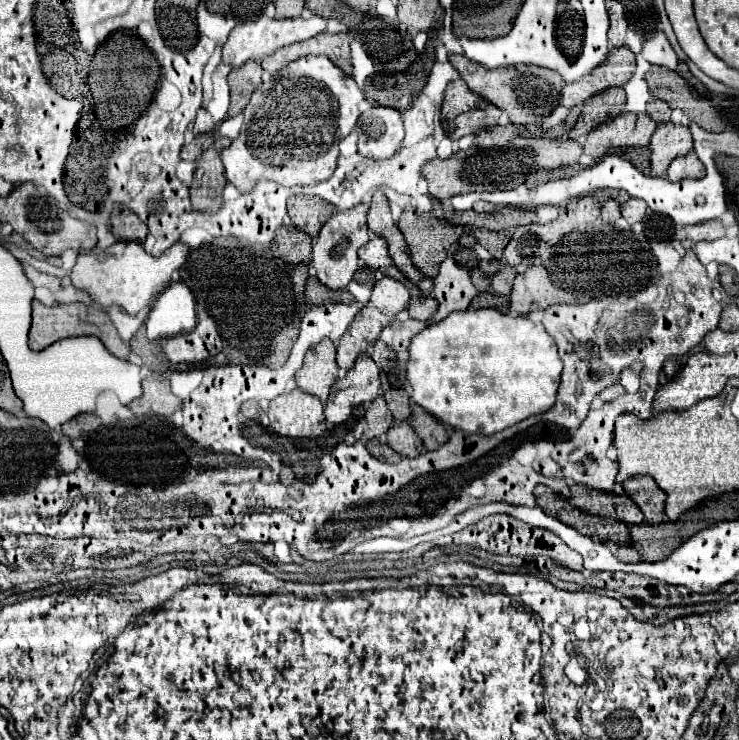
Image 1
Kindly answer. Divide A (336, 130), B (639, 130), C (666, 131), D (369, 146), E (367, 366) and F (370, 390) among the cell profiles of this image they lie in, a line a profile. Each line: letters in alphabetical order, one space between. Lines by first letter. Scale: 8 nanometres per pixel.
A
B
C
D
E F

